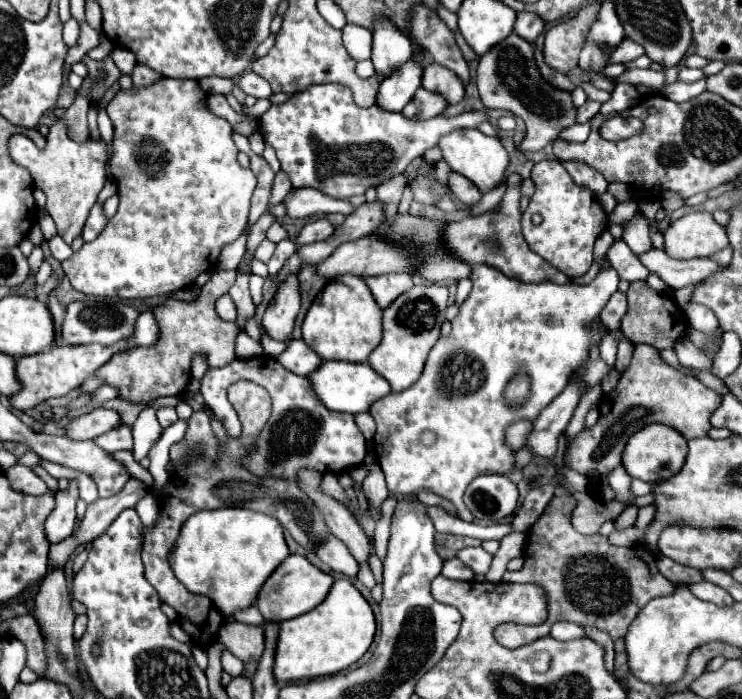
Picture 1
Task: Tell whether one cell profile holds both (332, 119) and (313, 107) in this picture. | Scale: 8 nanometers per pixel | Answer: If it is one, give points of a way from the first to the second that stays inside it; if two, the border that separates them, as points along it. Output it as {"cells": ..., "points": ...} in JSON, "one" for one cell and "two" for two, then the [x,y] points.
{"cells":"one","points":[[321,114]]}

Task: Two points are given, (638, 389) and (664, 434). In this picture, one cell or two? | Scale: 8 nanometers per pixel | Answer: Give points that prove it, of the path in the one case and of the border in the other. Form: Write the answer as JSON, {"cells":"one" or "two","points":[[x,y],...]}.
{"cells":"two","points":[[622,464],[622,455],[628,439],[646,425],[665,423],[670,425],[670,427],[677,428],[689,440]]}

